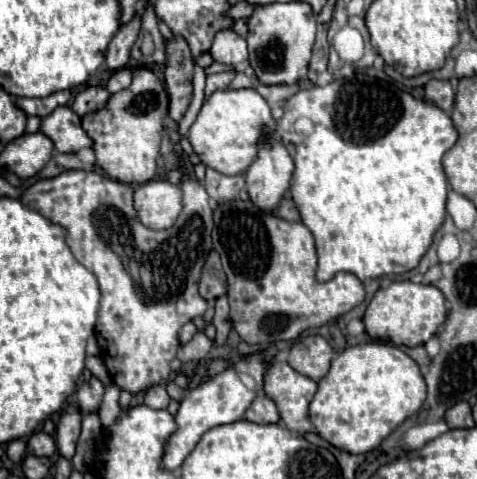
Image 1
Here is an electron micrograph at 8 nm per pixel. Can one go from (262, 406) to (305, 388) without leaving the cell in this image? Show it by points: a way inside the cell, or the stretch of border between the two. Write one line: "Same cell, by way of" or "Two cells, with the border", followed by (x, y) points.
Two cells, with the border (261, 392), (266, 393), (268, 395), (268, 398), (271, 398), (275, 402), (276, 408), (278, 409), (280, 415), (280, 422)

